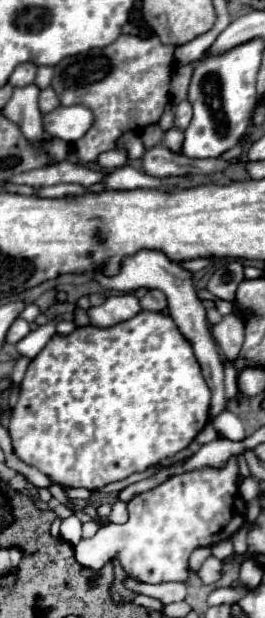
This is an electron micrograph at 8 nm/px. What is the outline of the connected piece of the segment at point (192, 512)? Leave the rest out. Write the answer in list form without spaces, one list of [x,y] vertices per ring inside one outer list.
[[[236,458],[220,470],[200,468],[174,476],[154,490],[134,496],[128,502],[130,520],[126,524],[106,524],[94,538],[80,540],[74,546],[76,560],[84,568],[98,572],[108,560],[118,558],[130,576],[140,582],[186,582],[192,550],[226,540],[244,524],[246,518],[236,502],[242,502]]]

